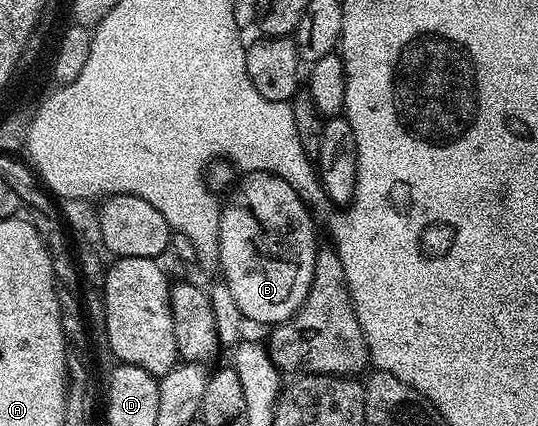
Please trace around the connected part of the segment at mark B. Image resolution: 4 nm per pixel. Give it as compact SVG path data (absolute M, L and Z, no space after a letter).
M250 172L242 175L240 179L236 181L235 187L228 195L229 194L229 201L226 199L221 209L221 221L219 222L219 271L225 275L222 276L223 282L235 302L235 306L239 306L239 310L245 315L246 321L253 323L254 320L257 324L276 326L283 323L285 320L289 320L296 314L301 303L307 298L308 290L311 289L312 275L315 274L319 242L317 242L317 232L313 229L313 220L309 217L310 209L307 207L305 201L299 198L299 194L295 190L291 190L291 186L287 182L283 182L283 178L273 176L269 172Z

